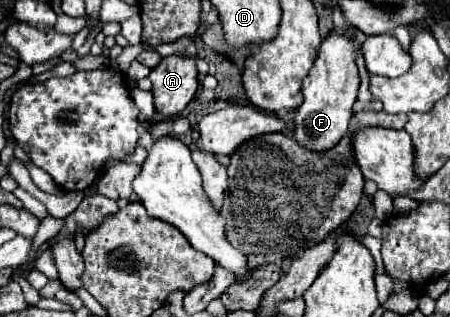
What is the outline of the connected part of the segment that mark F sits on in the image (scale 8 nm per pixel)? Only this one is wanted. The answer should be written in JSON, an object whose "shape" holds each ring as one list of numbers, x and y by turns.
{"shape":[[336,30,320,44,320,54,302,84,304,102,294,114,294,138,302,148,308,148,310,152,326,152,328,148,334,148,338,140,348,132,352,106,360,86,358,68,354,62,358,50,358,40,352,40,350,36]]}

